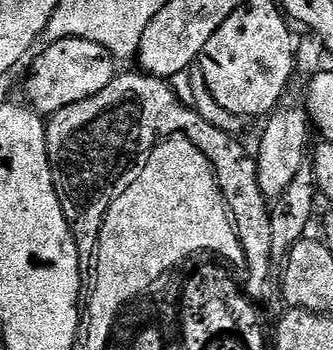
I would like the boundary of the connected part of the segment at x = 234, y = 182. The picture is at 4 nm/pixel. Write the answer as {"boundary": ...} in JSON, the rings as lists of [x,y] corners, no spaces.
{"boundary":[[[135,71],[129,72],[128,75],[116,74],[115,78],[109,81],[109,85],[93,93],[93,97],[85,101],[77,101],[77,105],[65,105],[65,109],[61,109],[56,115],[46,120],[47,156],[53,173],[53,185],[61,201],[65,221],[73,233],[73,241],[77,245],[80,276],[87,281],[95,278],[95,256],[99,234],[105,217],[109,213],[109,205],[115,196],[122,188],[133,185],[133,181],[137,181],[137,173],[141,173],[148,153],[157,144],[171,138],[172,135],[184,135],[189,141],[193,141],[193,145],[197,145],[197,149],[201,149],[201,153],[205,153],[205,157],[211,162],[211,168],[215,171],[219,192],[223,195],[223,202],[227,204],[231,222],[239,235],[245,253],[246,294],[252,300],[267,301],[273,294],[273,288],[271,288],[273,266],[270,257],[272,252],[271,207],[267,195],[261,193],[254,158],[250,154],[247,156],[246,149],[229,132],[222,131],[217,124],[210,123],[205,116],[198,115],[191,107],[186,107],[179,100],[178,93],[171,88],[172,84],[168,80],[157,79],[154,75]]]}

